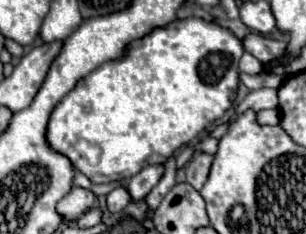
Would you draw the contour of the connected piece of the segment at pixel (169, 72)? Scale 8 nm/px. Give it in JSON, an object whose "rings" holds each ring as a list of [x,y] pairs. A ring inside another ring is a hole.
{"rings":[[[186,18],[166,28],[156,28],[142,40],[132,42],[124,60],[102,64],[62,98],[50,114],[46,132],[48,144],[68,156],[74,168],[86,174],[94,184],[130,180],[146,166],[164,164],[180,146],[198,140],[214,120],[220,120],[232,108],[240,82],[238,62],[242,54],[242,40],[216,22]]]}

